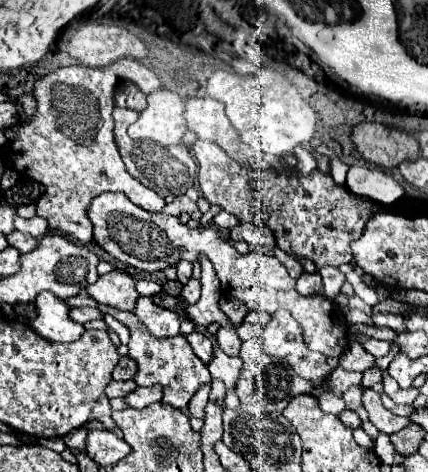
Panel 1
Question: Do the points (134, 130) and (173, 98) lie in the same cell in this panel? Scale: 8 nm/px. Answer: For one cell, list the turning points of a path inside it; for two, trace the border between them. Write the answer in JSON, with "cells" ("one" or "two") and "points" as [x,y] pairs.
{"cells":"one","points":[[156,120]]}

